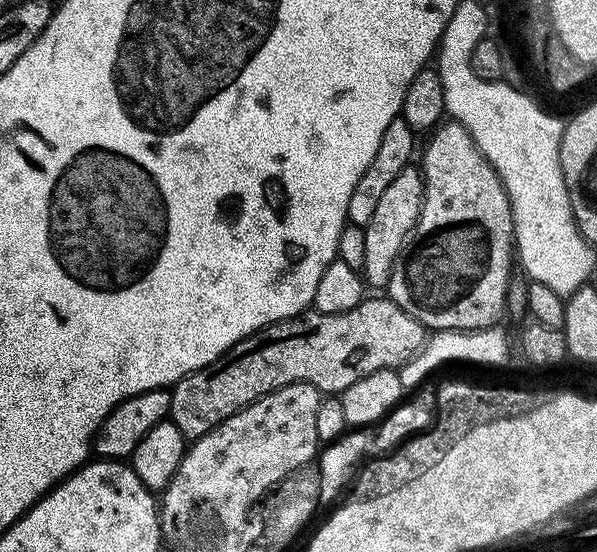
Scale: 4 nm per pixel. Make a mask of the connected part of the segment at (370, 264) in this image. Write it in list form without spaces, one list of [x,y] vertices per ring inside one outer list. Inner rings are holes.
[[[409,166],[390,182],[390,186],[382,193],[382,199],[374,210],[374,218],[363,225],[366,234],[366,250],[364,251],[364,266],[362,279],[369,289],[387,289],[388,279],[392,273],[392,267],[396,261],[396,255],[400,253],[400,245],[405,236],[411,232],[420,217],[420,204],[424,200],[424,181],[419,167]]]

